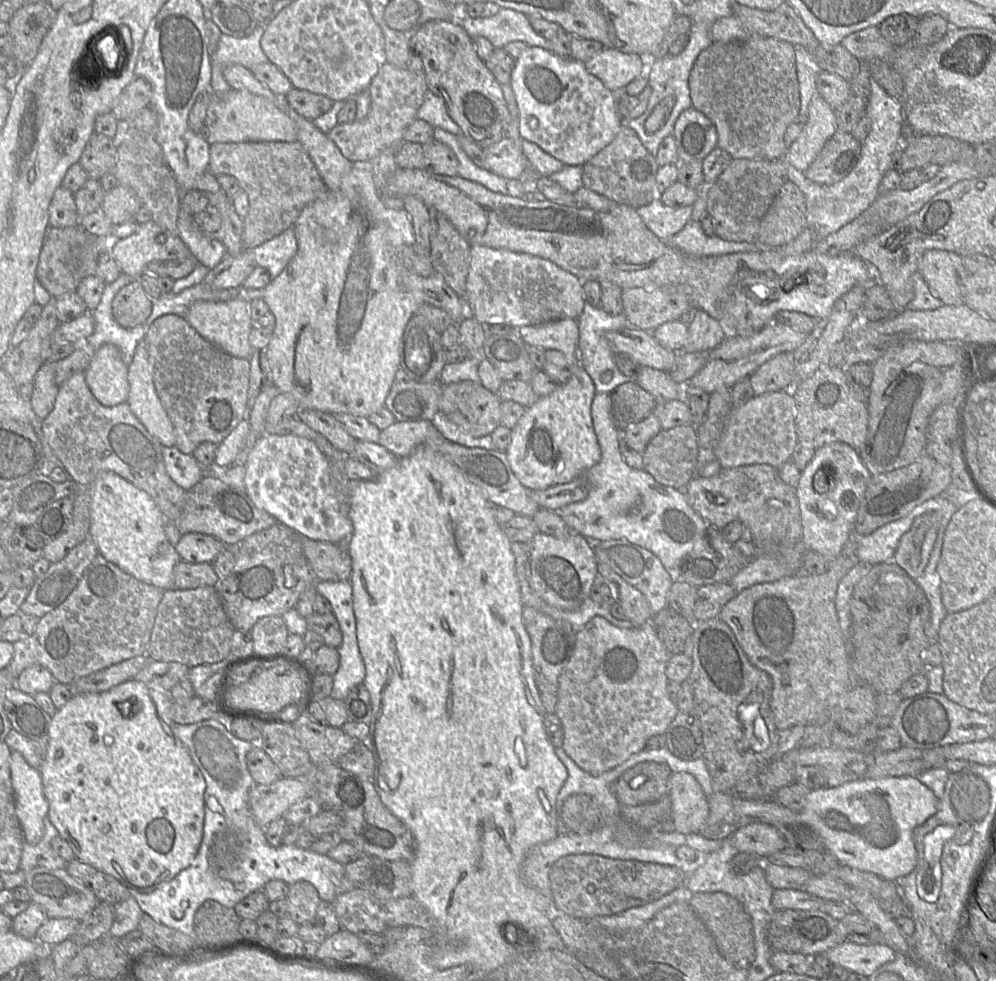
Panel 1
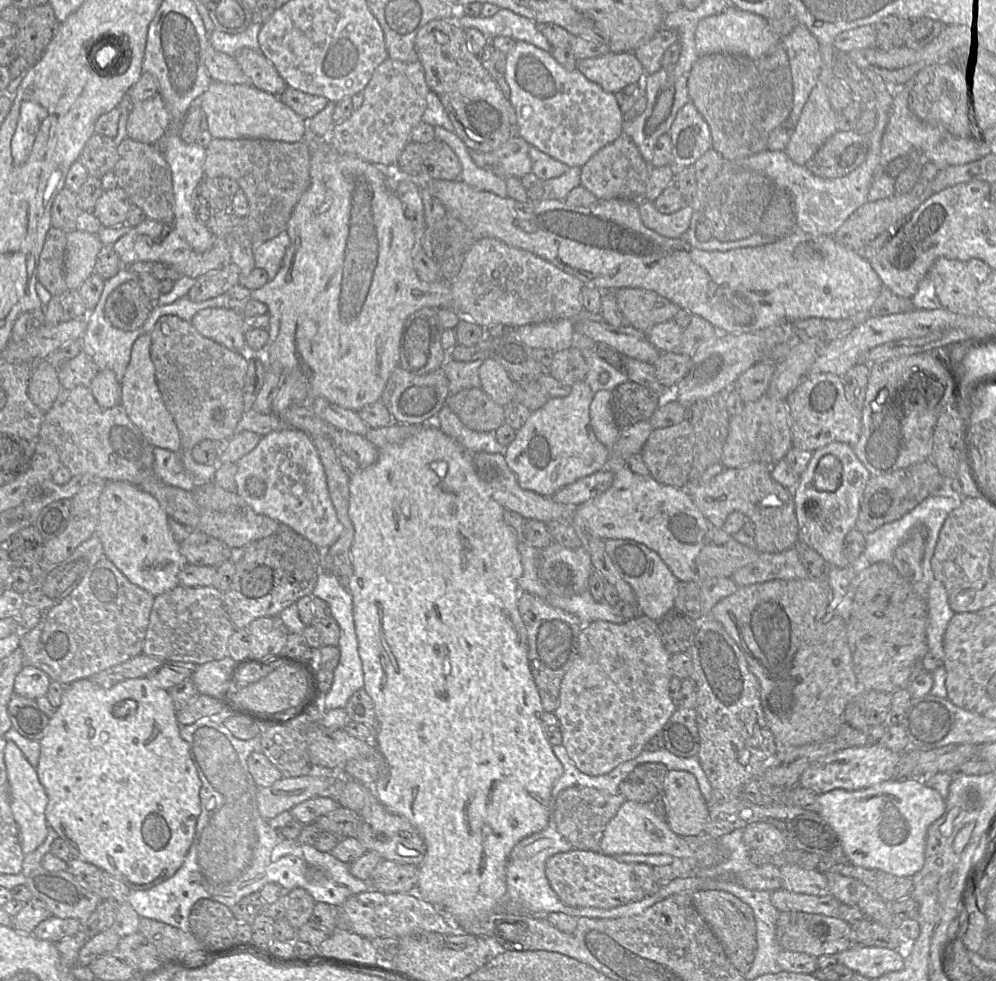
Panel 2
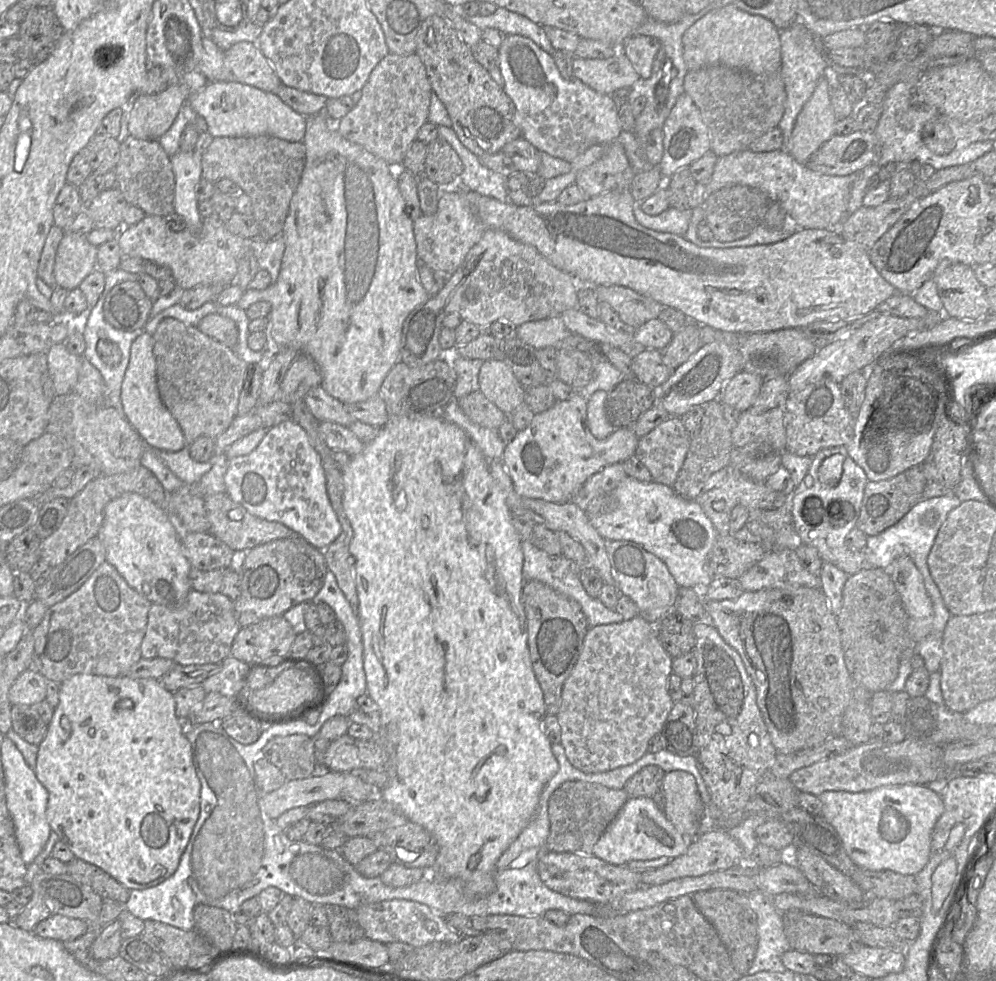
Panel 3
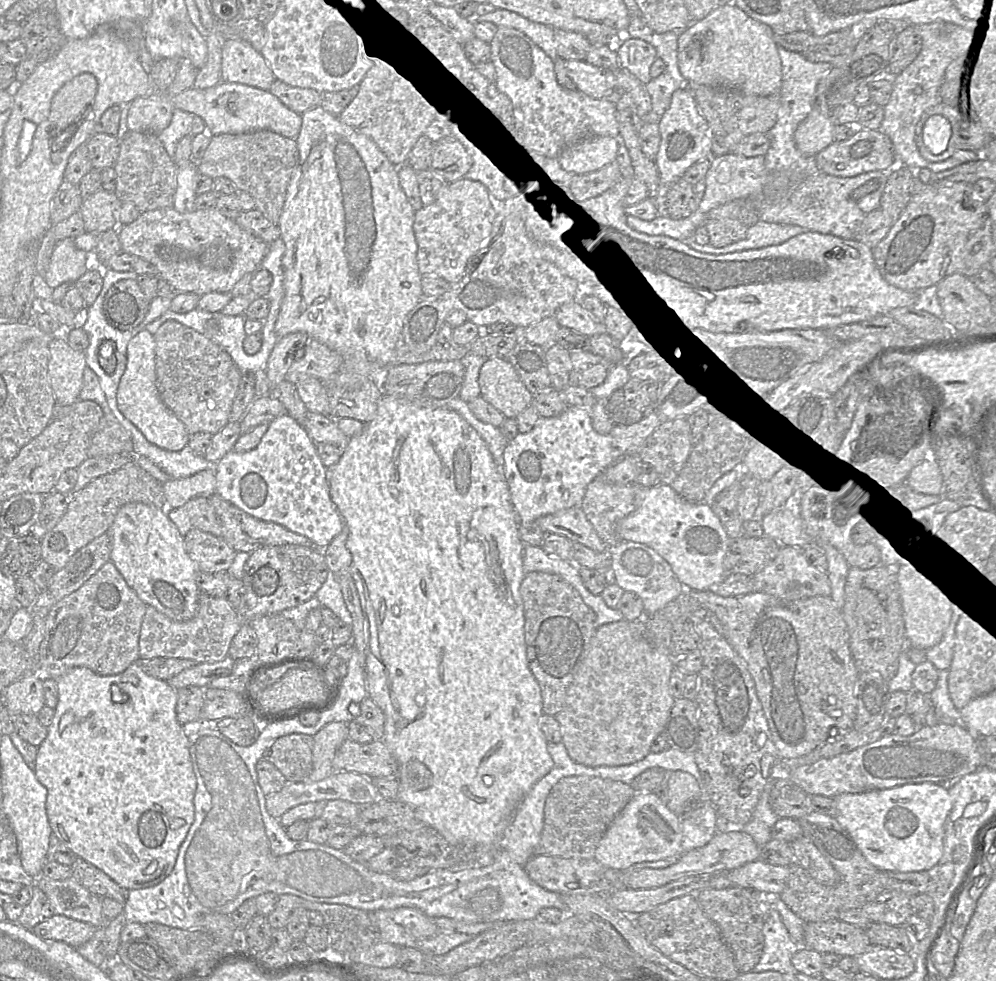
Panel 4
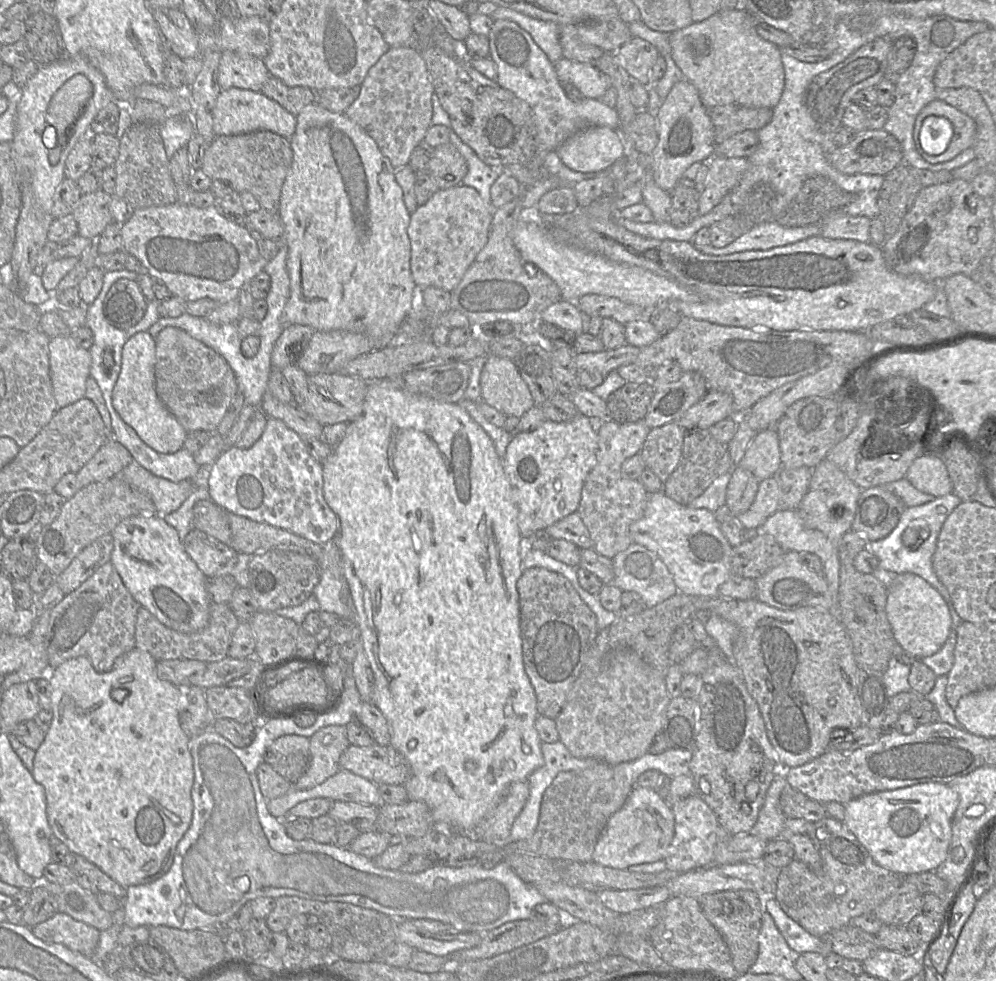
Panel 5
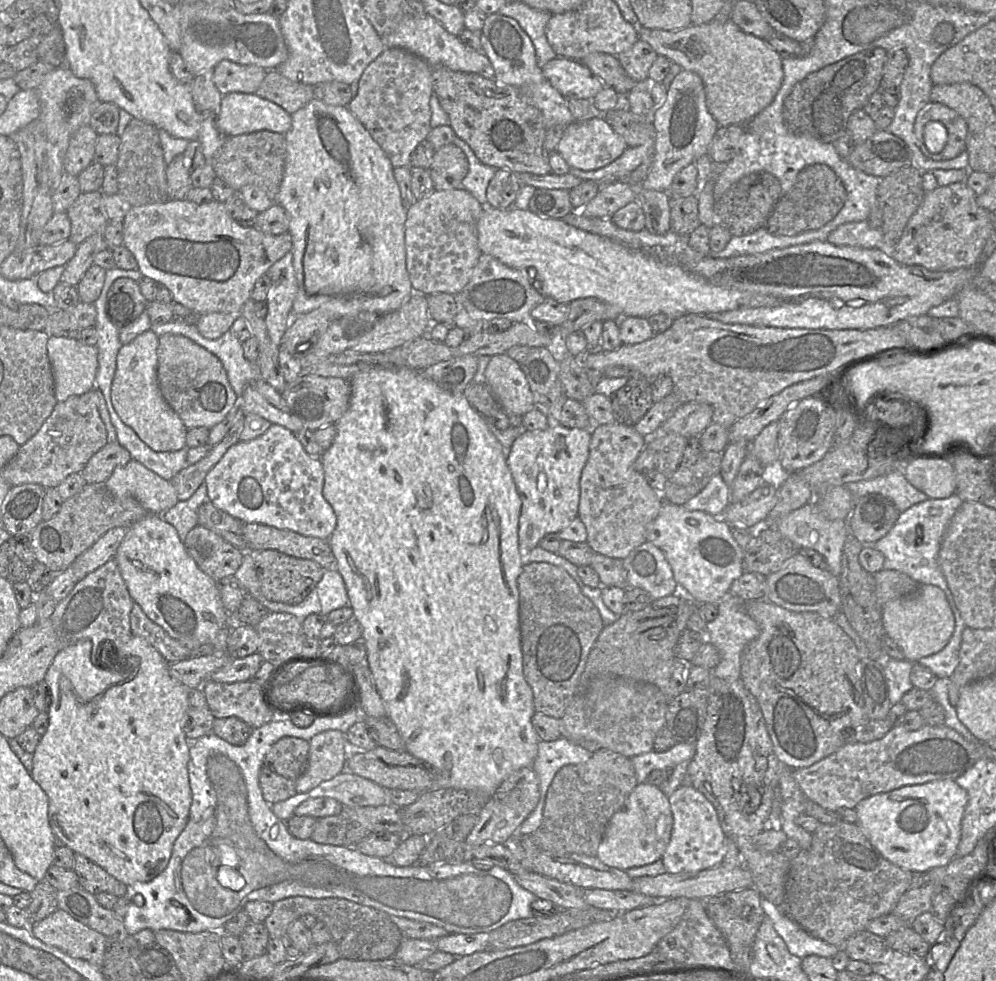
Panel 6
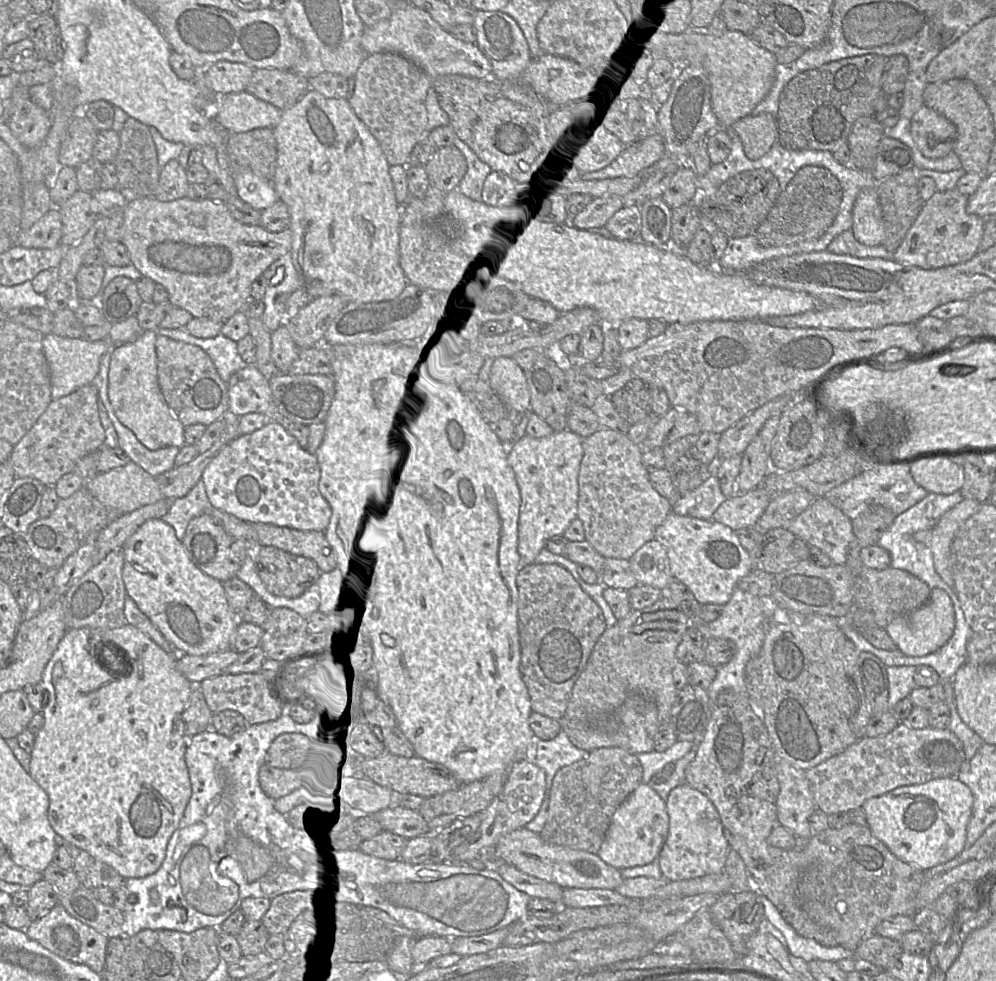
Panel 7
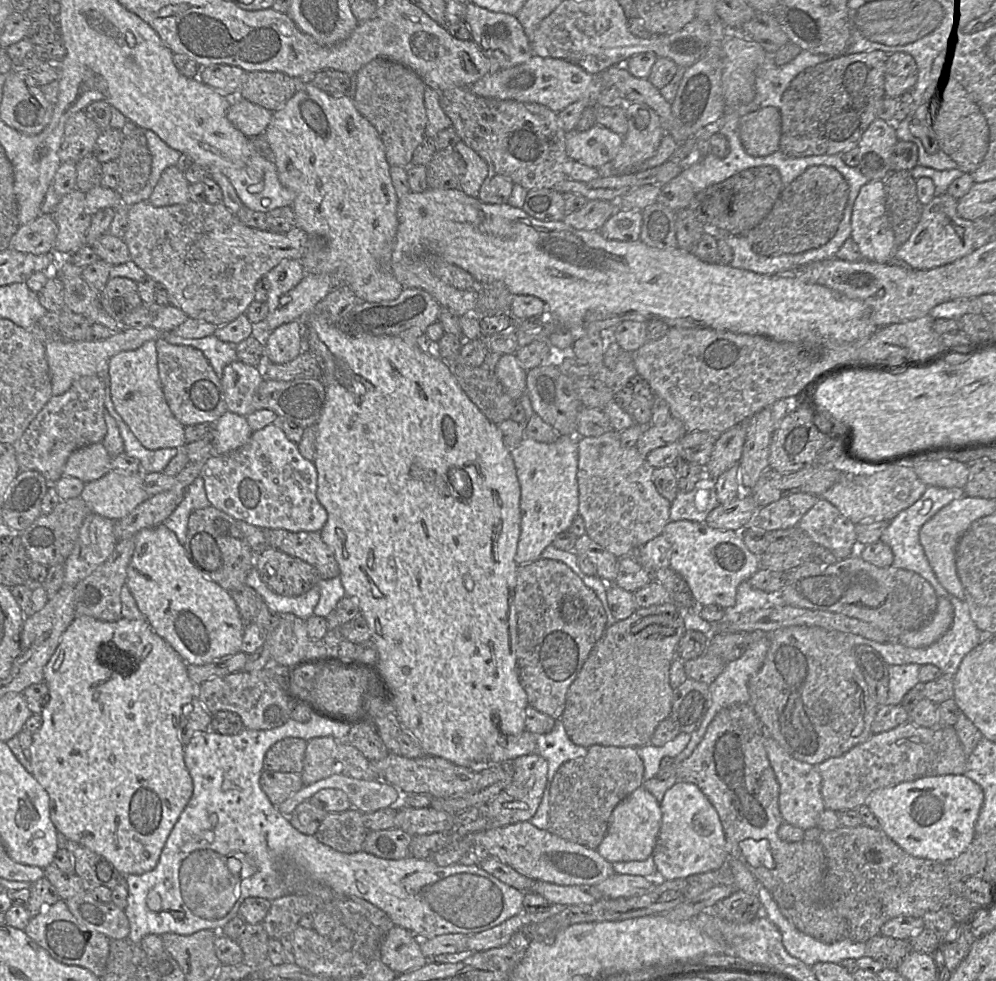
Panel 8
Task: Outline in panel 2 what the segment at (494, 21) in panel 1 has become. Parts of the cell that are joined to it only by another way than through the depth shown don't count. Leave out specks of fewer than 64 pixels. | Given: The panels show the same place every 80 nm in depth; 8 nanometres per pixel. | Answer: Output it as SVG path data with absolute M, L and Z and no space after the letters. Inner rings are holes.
M499 9L491 17L470 17L457 11L456 23L462 29L475 28L489 40L497 36L505 36L515 41L523 41L536 46L548 53L553 46L537 29L536 23L508 9Z

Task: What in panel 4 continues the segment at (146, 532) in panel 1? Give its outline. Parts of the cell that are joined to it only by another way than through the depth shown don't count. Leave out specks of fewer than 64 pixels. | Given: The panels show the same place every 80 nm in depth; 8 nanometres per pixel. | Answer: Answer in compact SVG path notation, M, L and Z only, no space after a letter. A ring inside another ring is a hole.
M128 503L120 508L106 532L111 539L110 562L112 562L127 585L147 606L176 621L191 619L198 608L201 591L196 583L197 567L184 546L184 537L168 518L166 509L158 509L143 503Z

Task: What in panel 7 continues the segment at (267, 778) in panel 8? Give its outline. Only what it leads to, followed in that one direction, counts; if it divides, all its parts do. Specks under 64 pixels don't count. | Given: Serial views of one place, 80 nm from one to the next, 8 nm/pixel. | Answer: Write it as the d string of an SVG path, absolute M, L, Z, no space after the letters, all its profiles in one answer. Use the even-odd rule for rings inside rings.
M262 765L258 773L262 791L272 801L287 796L302 787L301 774L291 770L280 770Z

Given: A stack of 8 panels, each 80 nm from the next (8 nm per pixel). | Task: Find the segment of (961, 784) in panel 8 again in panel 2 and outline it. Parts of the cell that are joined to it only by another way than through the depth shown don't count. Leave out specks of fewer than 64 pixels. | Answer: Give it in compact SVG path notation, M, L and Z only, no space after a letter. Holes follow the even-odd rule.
M905 778L905 779L892 779L856 791L834 789L829 792L817 795L816 812L830 825L830 827L834 830L834 832L838 836L844 854L847 857L849 863L865 869L880 870L898 877L912 878L924 866L924 860L925 860L924 851L925 851L927 830L937 819L939 819L943 815L943 813L945 812L945 806L946 806L945 799L943 799L936 790L925 785L922 779Z

